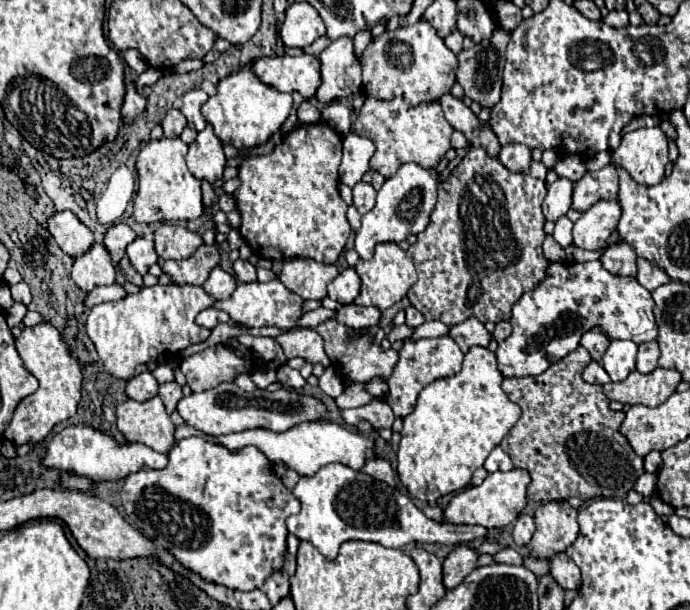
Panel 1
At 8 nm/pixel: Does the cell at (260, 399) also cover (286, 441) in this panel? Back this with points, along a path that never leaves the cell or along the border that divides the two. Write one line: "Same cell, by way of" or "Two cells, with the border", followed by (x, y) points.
Two cells, with the border (185, 424), (192, 426), (203, 434), (220, 436), (256, 429), (272, 430), (281, 433), (298, 426), (300, 423), (326, 419)

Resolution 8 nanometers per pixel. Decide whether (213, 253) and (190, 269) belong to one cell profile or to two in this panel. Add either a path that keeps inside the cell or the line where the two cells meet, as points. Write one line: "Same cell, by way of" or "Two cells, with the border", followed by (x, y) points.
Same cell, by way of (204, 263)

